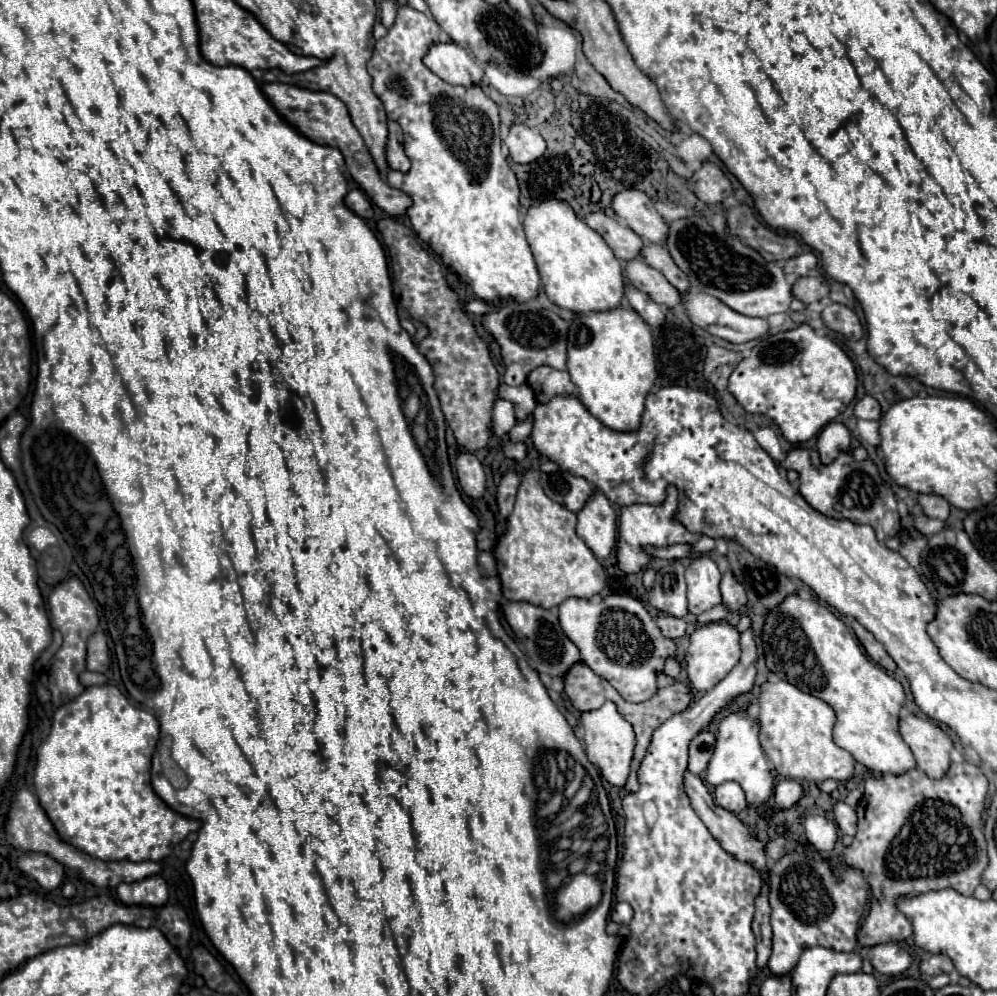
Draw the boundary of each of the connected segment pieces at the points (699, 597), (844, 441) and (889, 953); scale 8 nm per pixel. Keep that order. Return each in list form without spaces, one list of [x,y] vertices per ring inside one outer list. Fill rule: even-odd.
[[[698,555],[690,561],[686,569],[690,613],[700,615],[712,609],[714,605],[722,603],[720,579],[722,579],[722,573],[718,571],[718,565],[708,555]]]
[[[832,421],[818,435],[818,451],[822,463],[832,463],[840,451],[850,447],[850,429],[844,423]]]
[[[878,943],[874,947],[866,947],[866,953],[876,971],[892,977],[902,975],[912,963],[910,955],[906,955],[896,943]]]

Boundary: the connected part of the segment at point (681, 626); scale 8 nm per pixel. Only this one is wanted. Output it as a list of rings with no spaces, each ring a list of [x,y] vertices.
[[[658,615],[656,623],[658,623],[662,635],[668,639],[678,639],[686,633],[686,621],[684,619],[678,619],[672,615]]]

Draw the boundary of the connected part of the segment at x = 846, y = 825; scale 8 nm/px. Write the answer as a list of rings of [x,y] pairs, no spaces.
[[[836,801],[834,803],[834,815],[836,815],[836,823],[838,827],[844,831],[844,833],[856,833],[856,811],[842,803],[842,801]]]

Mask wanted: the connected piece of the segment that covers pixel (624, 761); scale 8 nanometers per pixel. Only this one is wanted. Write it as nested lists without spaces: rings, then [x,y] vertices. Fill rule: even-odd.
[[[606,701],[600,709],[584,711],[580,721],[584,727],[584,747],[586,747],[588,759],[600,769],[602,777],[608,783],[612,783],[616,787],[624,787],[626,777],[630,773],[630,761],[632,761],[632,751],[634,751],[634,743],[636,743],[632,725],[618,711],[616,703],[610,703],[610,701]]]

